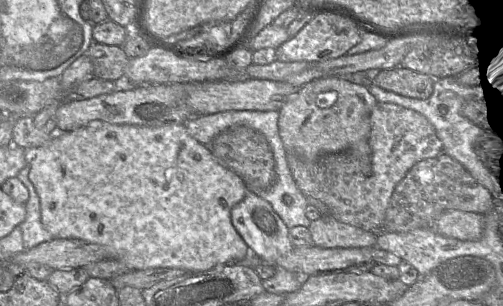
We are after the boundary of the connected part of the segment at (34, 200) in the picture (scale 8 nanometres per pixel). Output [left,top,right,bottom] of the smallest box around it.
[17,165,54,250]

